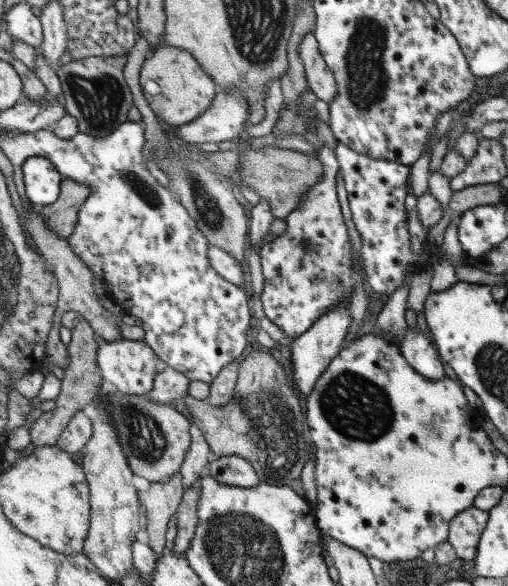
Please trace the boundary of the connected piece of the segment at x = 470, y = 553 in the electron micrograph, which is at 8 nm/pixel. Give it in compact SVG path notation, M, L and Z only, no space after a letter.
M473 506L453 517L449 523L448 542L454 549L456 557L464 562L473 560L487 519L487 512L477 510Z

